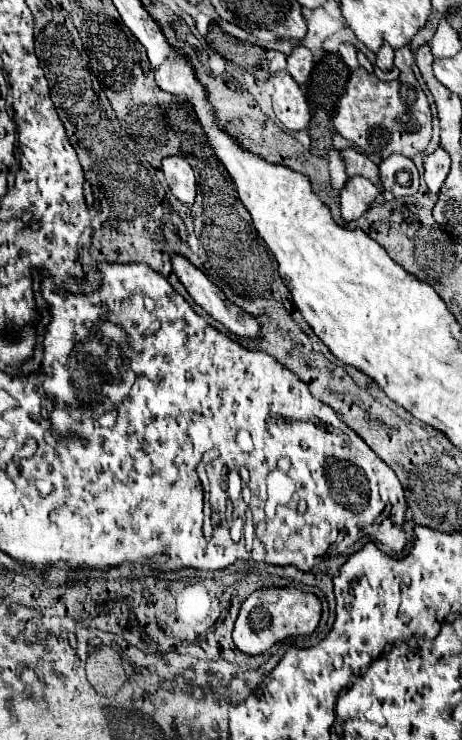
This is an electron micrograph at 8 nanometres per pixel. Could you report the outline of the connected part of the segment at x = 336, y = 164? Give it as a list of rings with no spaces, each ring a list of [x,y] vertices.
[[[332,150],[330,152],[330,180],[332,180],[332,190],[340,192],[346,184],[346,170],[344,170],[344,164],[340,164],[340,156],[338,156],[338,150]]]

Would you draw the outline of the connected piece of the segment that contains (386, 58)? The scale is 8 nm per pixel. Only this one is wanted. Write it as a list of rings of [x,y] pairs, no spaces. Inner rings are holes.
[[[388,44],[380,46],[380,50],[376,52],[376,66],[384,72],[394,66],[394,48],[392,46],[388,46]]]

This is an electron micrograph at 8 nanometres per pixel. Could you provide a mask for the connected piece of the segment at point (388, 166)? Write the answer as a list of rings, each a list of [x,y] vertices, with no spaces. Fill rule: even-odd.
[[[392,154],[392,156],[384,158],[382,164],[380,164],[380,180],[382,180],[384,188],[390,190],[396,198],[398,196],[412,196],[412,194],[418,192],[418,170],[416,170],[414,162],[410,158],[406,158],[406,156]],[[402,170],[410,172],[410,176],[412,176],[410,186],[400,186],[396,182],[396,174],[402,172]]]

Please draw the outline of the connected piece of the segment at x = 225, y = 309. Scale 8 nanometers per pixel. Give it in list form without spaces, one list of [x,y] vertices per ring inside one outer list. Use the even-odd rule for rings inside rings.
[[[170,254],[170,262],[172,262],[172,270],[176,272],[178,280],[184,284],[186,292],[212,318],[222,322],[230,332],[234,332],[240,338],[242,334],[258,336],[260,328],[256,328],[256,320],[252,320],[252,316],[248,316],[246,312],[240,312],[240,308],[236,308],[236,304],[232,304],[224,296],[224,292],[218,286],[214,286],[186,256]]]

